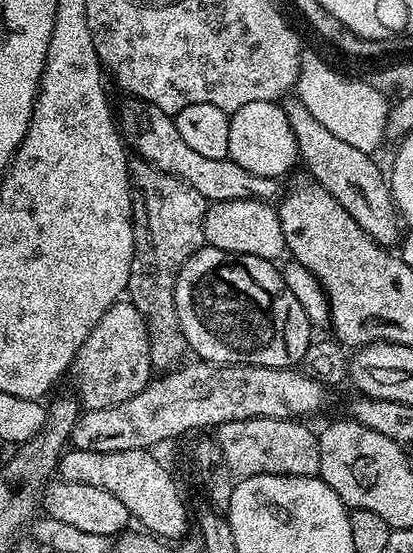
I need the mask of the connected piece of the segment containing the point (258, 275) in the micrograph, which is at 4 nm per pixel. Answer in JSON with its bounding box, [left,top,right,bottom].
[174,246,312,368]

